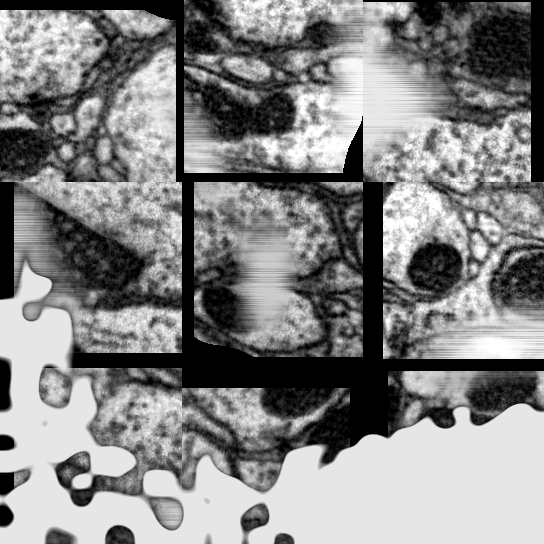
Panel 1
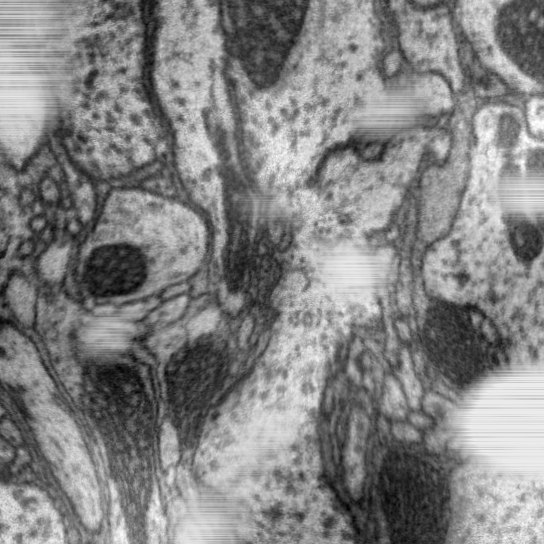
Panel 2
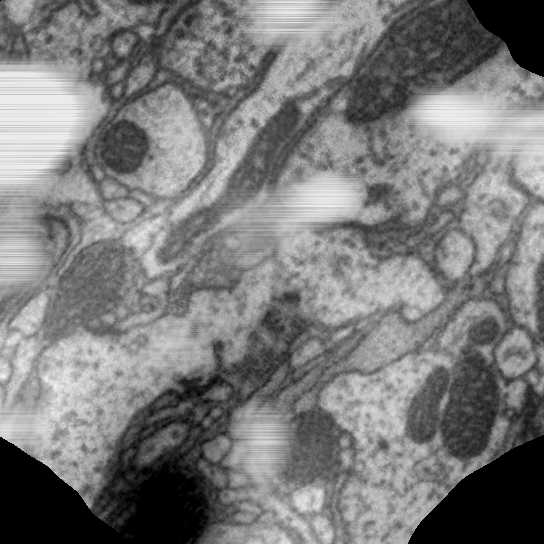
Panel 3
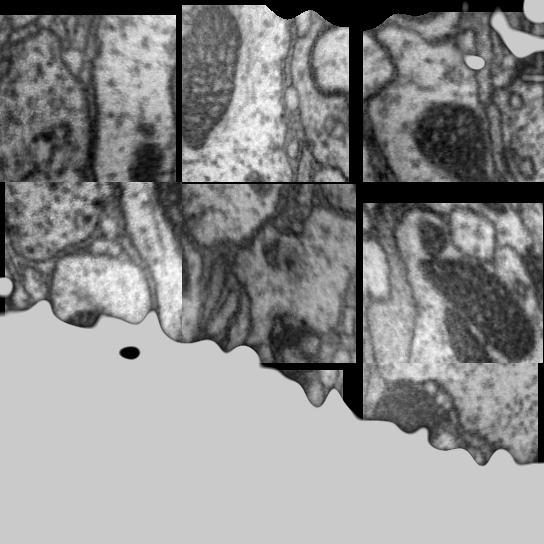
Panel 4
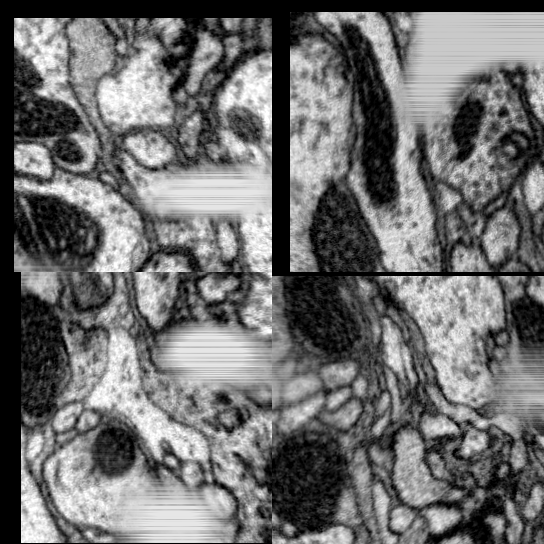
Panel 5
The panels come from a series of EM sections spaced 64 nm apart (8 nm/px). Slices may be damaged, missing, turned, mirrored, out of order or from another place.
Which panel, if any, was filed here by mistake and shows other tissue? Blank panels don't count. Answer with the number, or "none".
none

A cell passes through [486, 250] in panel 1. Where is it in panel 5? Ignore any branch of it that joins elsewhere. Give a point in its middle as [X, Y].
[85, 421]

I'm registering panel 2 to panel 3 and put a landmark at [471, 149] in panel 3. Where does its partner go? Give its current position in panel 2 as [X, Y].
[373, 14]

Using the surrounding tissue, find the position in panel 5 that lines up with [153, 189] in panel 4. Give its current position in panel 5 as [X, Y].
[376, 58]

